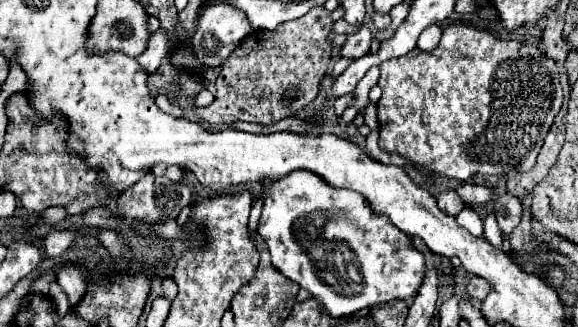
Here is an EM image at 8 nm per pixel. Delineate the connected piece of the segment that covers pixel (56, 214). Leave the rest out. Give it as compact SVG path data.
M50 207L50 209L44 211L42 219L44 219L46 223L58 223L58 221L66 219L66 211L64 211L62 207Z

